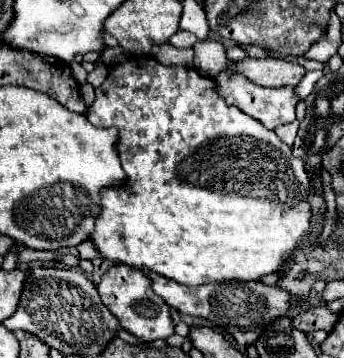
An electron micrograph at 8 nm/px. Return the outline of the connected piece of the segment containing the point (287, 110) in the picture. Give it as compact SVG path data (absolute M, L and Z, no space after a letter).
M221 71L215 77L215 81L217 81L217 87L219 87L221 95L227 99L229 105L239 107L243 113L255 117L257 121L261 121L269 129L275 129L279 125L285 125L285 123L295 121L295 105L297 105L297 99L293 97L293 87L279 87L279 89L259 87L259 85L247 81L243 75L231 73L231 71Z

